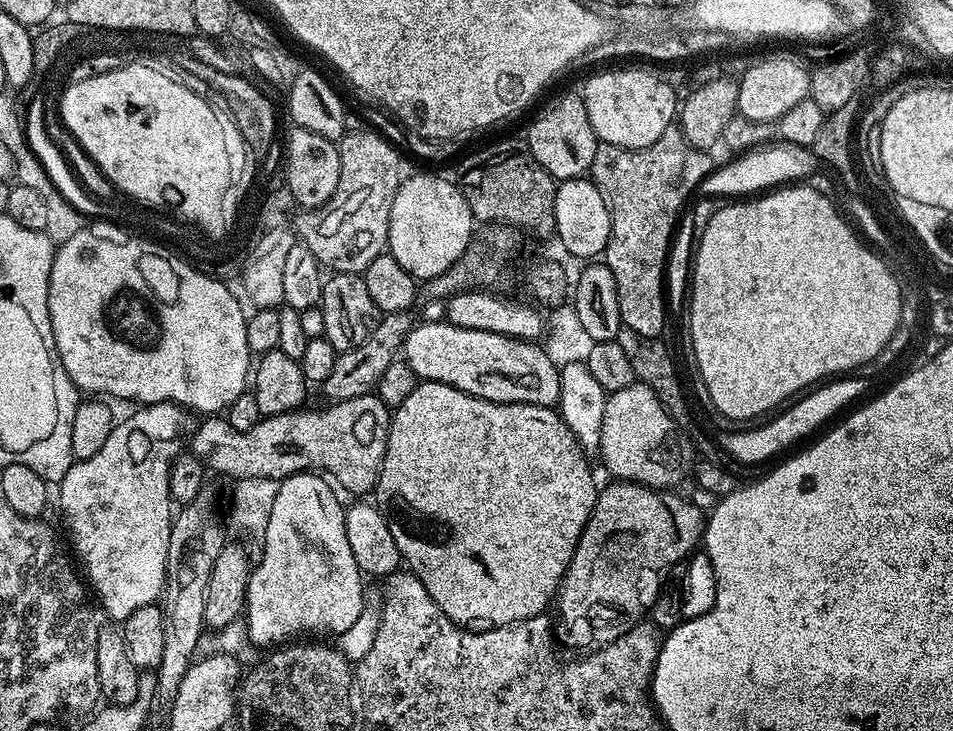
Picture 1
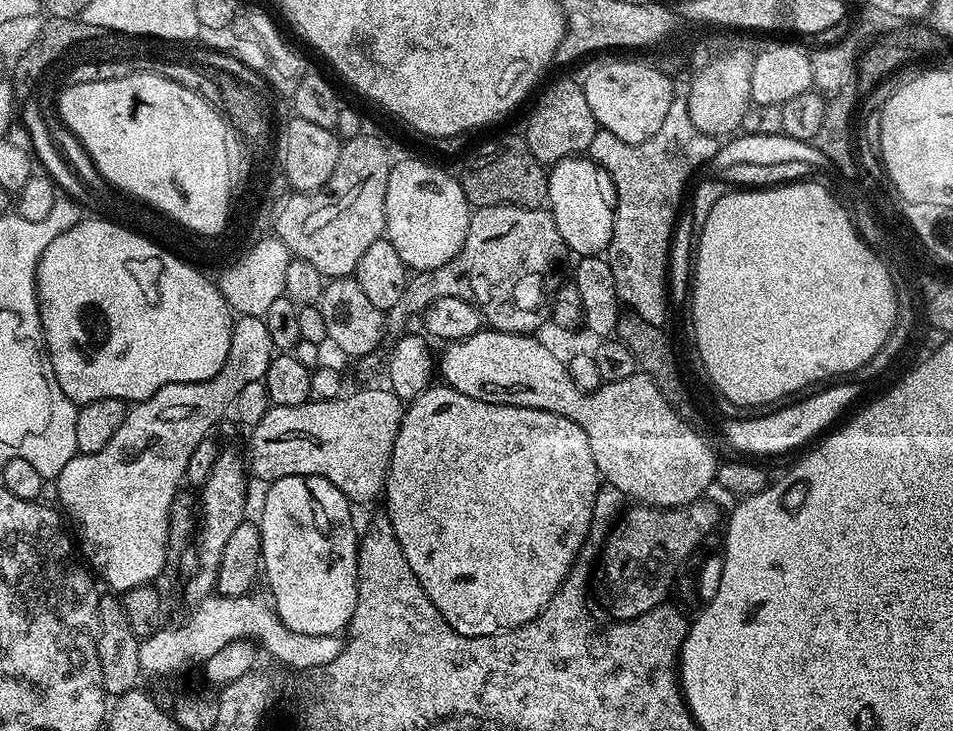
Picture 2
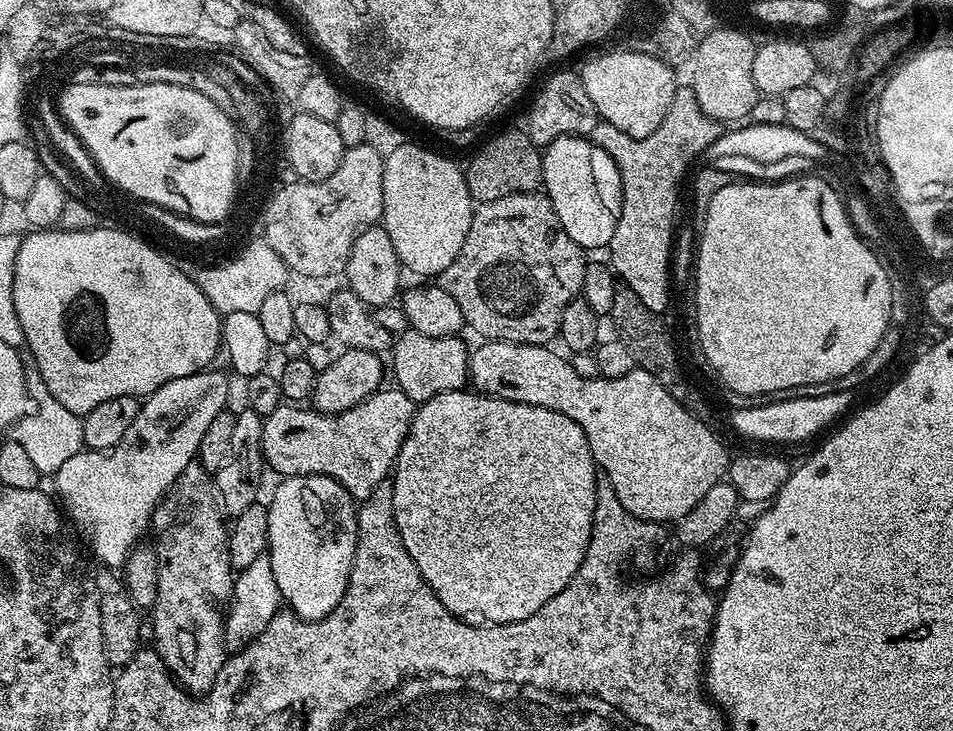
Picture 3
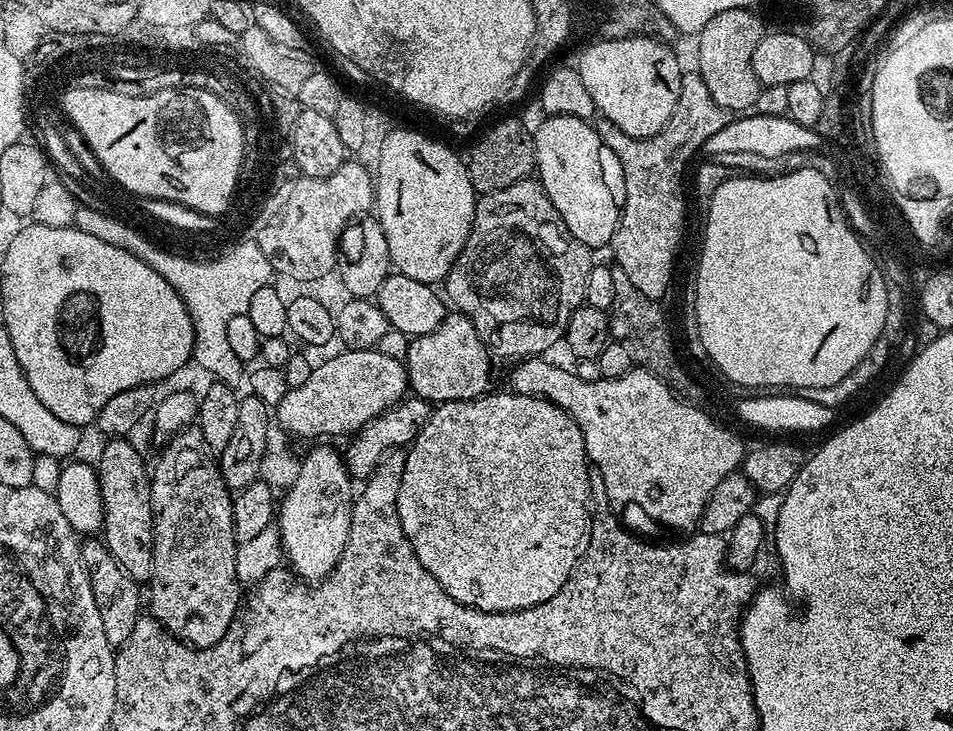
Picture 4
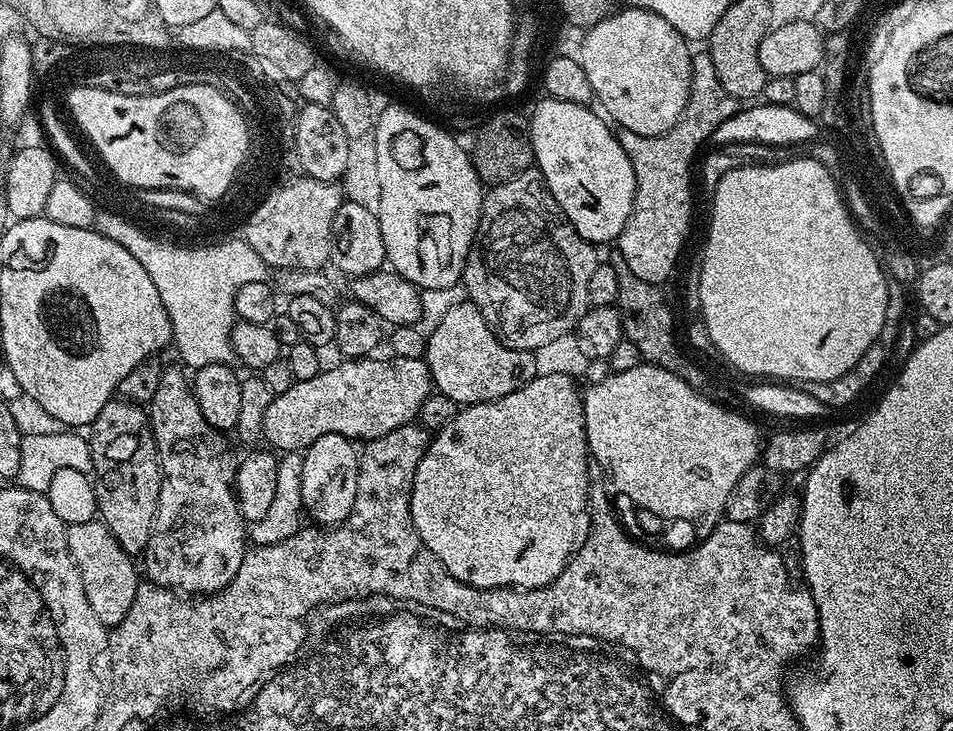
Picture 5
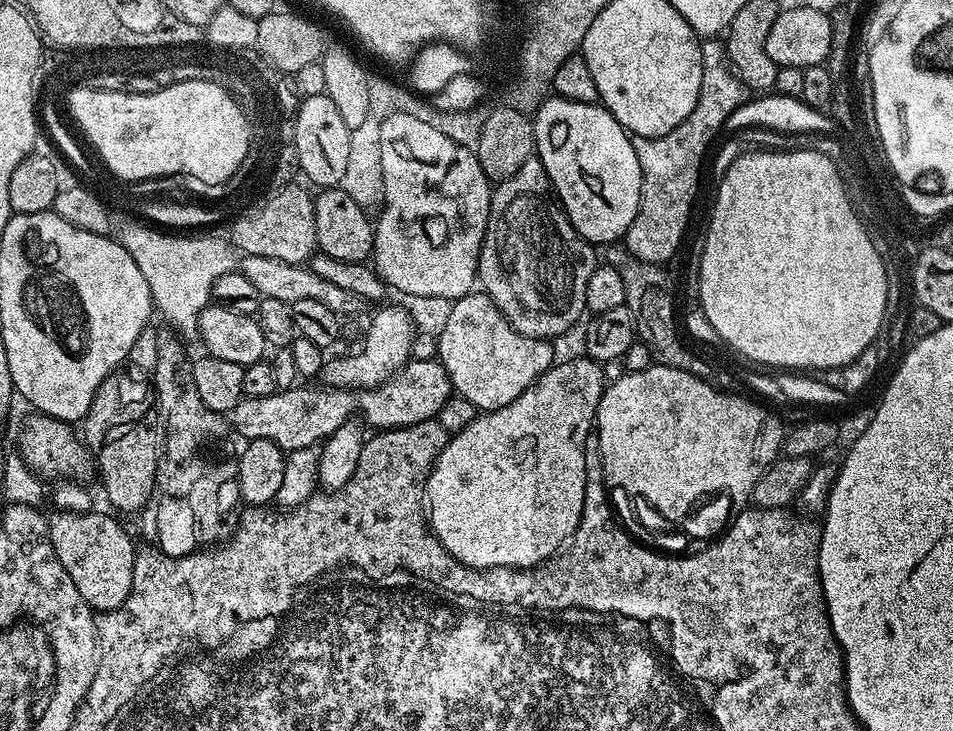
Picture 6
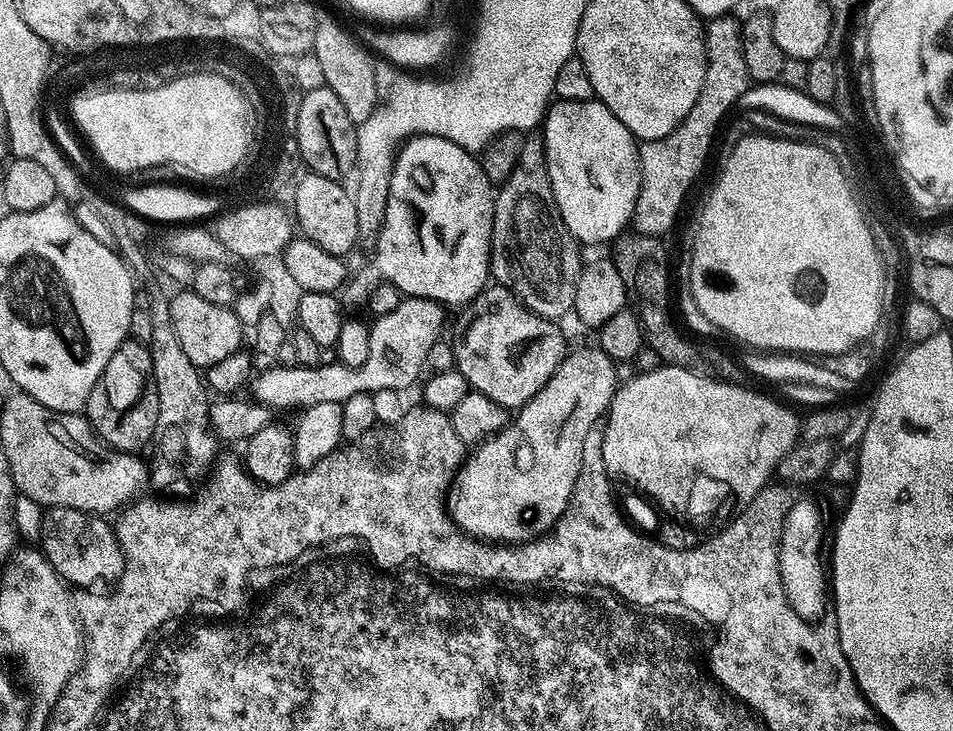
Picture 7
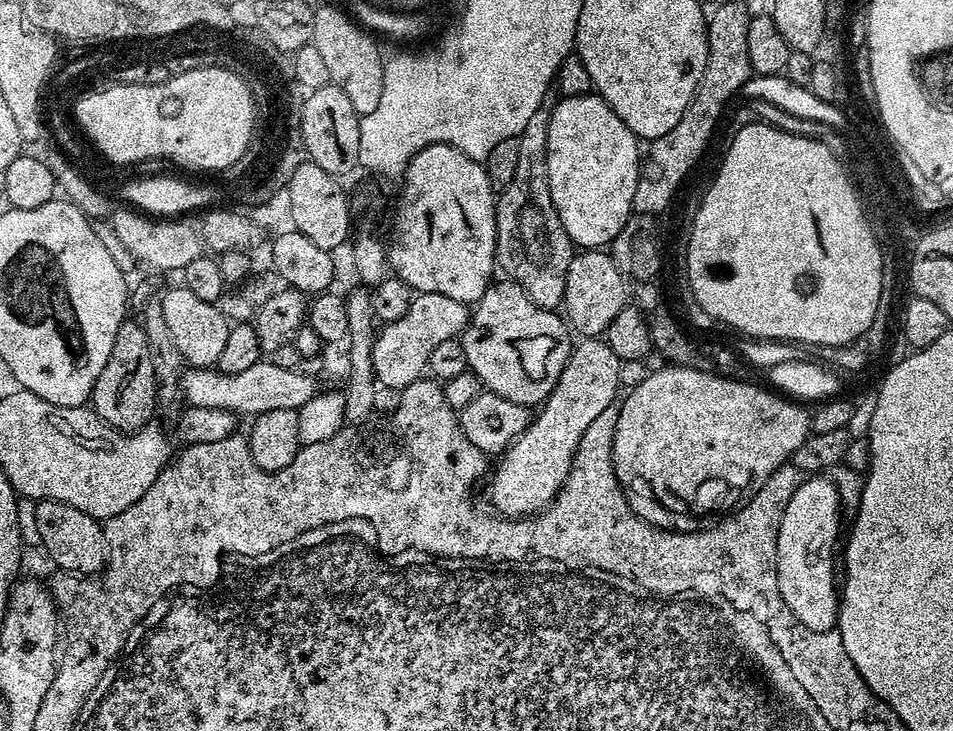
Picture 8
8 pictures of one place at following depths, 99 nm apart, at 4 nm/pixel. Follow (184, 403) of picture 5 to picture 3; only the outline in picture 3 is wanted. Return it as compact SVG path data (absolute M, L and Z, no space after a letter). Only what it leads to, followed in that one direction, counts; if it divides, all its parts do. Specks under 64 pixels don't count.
M193 462L182 470L182 474L170 486L152 512L151 535L156 535L154 547L158 558L158 598L150 609L150 623L153 628L152 640L160 660L173 674L179 672L208 672L214 674L226 664L224 627L220 618L225 614L225 605L232 594L234 569L228 553L229 525L222 511L213 477L199 462Z

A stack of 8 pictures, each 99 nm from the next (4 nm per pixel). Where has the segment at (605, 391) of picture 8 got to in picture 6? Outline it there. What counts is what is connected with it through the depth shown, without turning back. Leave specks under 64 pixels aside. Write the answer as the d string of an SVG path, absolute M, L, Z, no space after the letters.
M577 355L577 360L564 360L553 363L551 368L543 372L536 381L526 389L510 406L502 406L493 412L480 412L461 432L449 435L448 445L441 450L428 476L428 484L424 488L426 497L426 519L432 533L442 542L442 546L460 564L468 568L534 568L546 560L551 560L571 541L582 518L582 506L586 494L586 438L593 435L594 421L598 402L602 398L606 381L602 378L602 370L597 361L587 356Z

